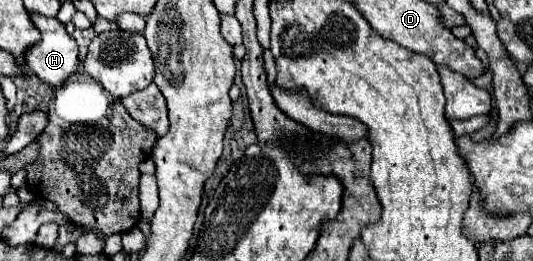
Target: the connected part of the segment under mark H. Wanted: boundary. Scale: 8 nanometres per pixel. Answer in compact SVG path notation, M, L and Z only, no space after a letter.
M31 16L41 32L41 42L25 54L25 64L39 76L39 80L61 86L69 76L81 70L77 58L77 42L67 34L57 18Z

